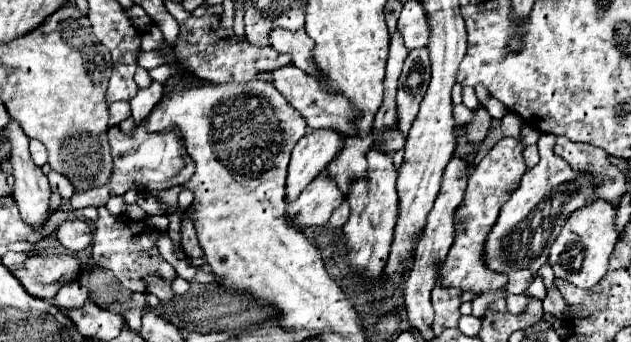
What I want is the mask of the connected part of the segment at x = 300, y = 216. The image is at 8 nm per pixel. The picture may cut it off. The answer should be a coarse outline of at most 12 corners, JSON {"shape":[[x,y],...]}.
{"shape":[[324,167],[288,205],[298,227],[326,225],[344,195]]}

